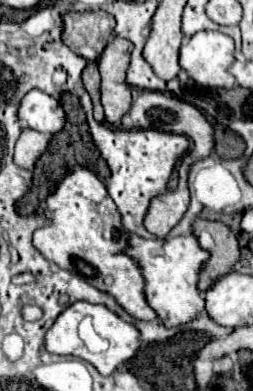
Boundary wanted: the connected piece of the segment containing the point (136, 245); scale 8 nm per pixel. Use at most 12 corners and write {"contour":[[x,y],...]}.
{"contour":[[193,235],[143,239],[123,253],[139,265],[143,295],[177,327],[205,309],[197,279],[209,253]]}

